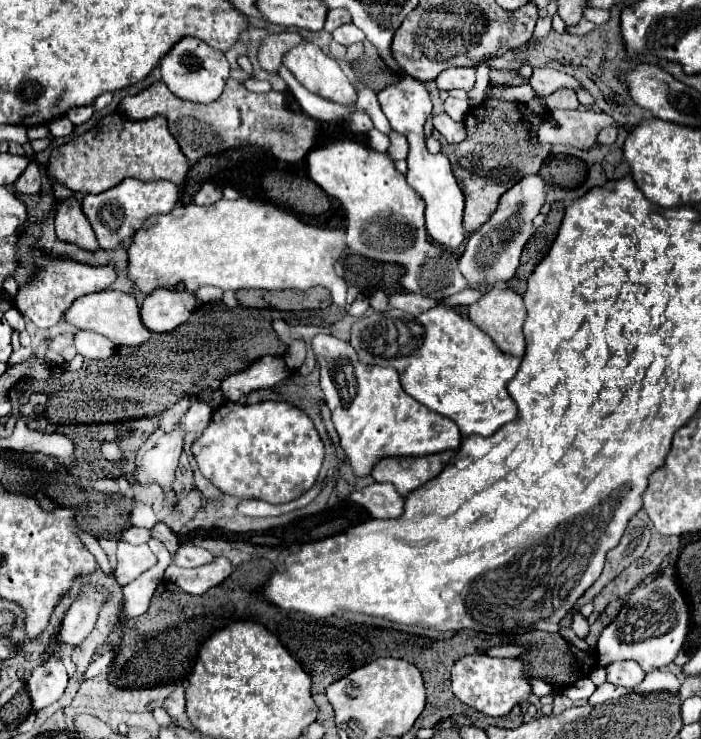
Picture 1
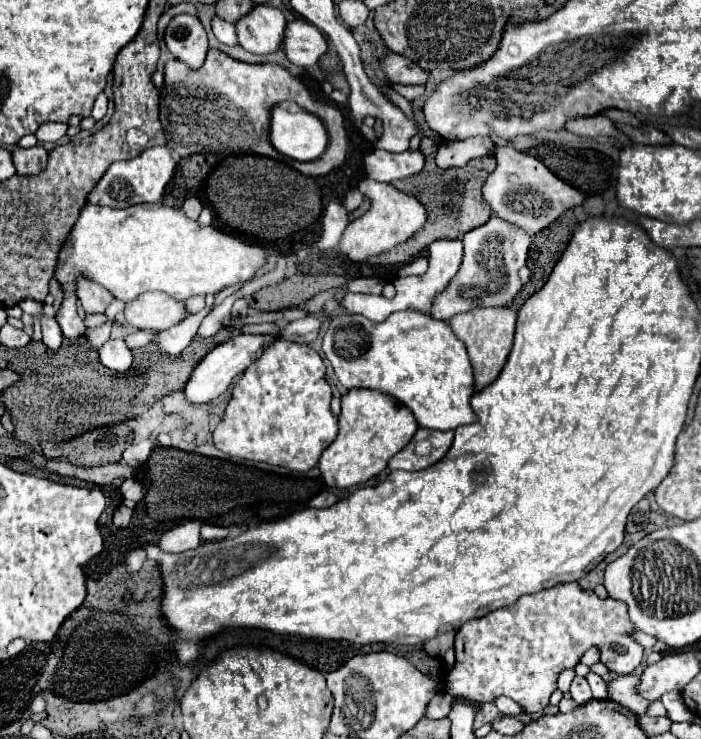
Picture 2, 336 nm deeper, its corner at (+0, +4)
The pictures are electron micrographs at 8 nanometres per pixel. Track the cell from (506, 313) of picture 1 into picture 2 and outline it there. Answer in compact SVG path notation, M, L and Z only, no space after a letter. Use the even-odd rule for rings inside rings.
M477 307L475 311L455 315L449 321L457 339L463 341L467 347L467 353L469 353L469 359L473 365L473 375L475 375L475 383L473 383L475 391L481 391L483 387L487 387L489 383L493 383L499 377L499 373L509 357L509 351L513 347L515 321L517 321L517 313L509 307L497 307L497 309L495 307L491 307L491 309Z

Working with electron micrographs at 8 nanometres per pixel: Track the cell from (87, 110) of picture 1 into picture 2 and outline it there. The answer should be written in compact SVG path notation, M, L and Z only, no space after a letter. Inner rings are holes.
M99 93L97 99L95 99L95 105L93 105L93 113L91 115L95 119L103 119L105 113L107 113L107 97L105 97L105 93Z

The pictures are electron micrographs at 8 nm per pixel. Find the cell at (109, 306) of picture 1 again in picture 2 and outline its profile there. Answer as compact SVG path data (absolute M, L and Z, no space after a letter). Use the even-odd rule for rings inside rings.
M143 293L139 299L127 303L127 323L137 329L163 331L177 325L187 315L185 303L175 301L165 293Z

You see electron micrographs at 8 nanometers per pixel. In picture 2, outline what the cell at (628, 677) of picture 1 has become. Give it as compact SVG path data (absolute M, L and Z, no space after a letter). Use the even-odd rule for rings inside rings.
M559 583L535 595L523 595L511 607L493 611L491 615L467 621L455 637L455 667L447 677L447 693L463 695L477 703L493 703L495 697L507 695L523 707L525 713L543 711L551 697L551 663L579 663L589 647L599 647L601 663L617 675L633 673L641 659L643 647L633 639L635 625L627 615L627 605L617 599L601 599L593 591L585 591L579 583Z

